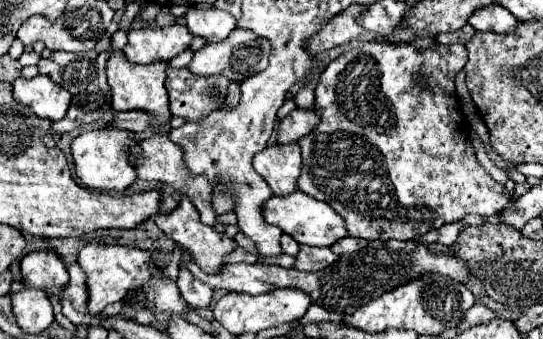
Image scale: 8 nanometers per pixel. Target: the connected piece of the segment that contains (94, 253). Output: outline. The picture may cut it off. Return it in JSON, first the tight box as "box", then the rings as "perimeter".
{"box":[78,244,154,314],"perimeter":[[[86,244],[78,254],[78,264],[86,272],[88,280],[88,308],[92,314],[102,312],[108,304],[124,300],[128,294],[138,292],[152,276],[150,266],[154,264],[152,252],[142,252],[140,248],[128,248],[128,246],[108,246],[108,244]]]}

